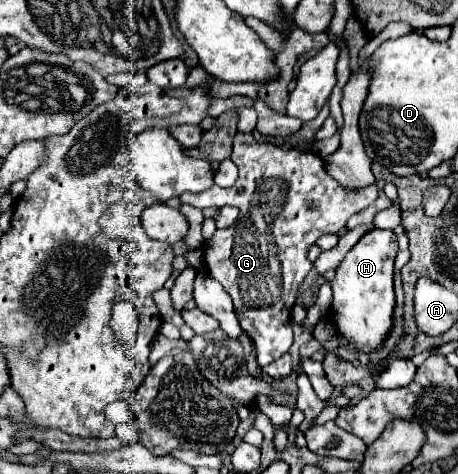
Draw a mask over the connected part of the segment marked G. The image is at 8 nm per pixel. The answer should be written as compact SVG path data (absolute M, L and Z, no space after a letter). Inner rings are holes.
M236 133L234 151L230 159L238 167L238 179L234 187L222 189L218 185L212 185L208 191L202 193L184 193L180 195L180 201L200 209L224 207L224 205L240 209L240 215L230 229L216 231L214 237L204 243L204 259L206 259L208 277L216 279L230 293L240 325L256 345L258 363L260 367L266 367L272 361L280 359L284 353L288 353L292 345L290 311L296 301L300 283L312 269L312 263L306 257L308 249L316 243L318 237L326 233L338 233L354 213L374 203L374 199L378 197L378 187L368 185L364 189L344 189L336 179L332 179L326 173L324 161L318 155L298 149L284 151L278 149L276 145L256 141L252 133ZM310 203L314 203L316 207L310 209L308 207Z

